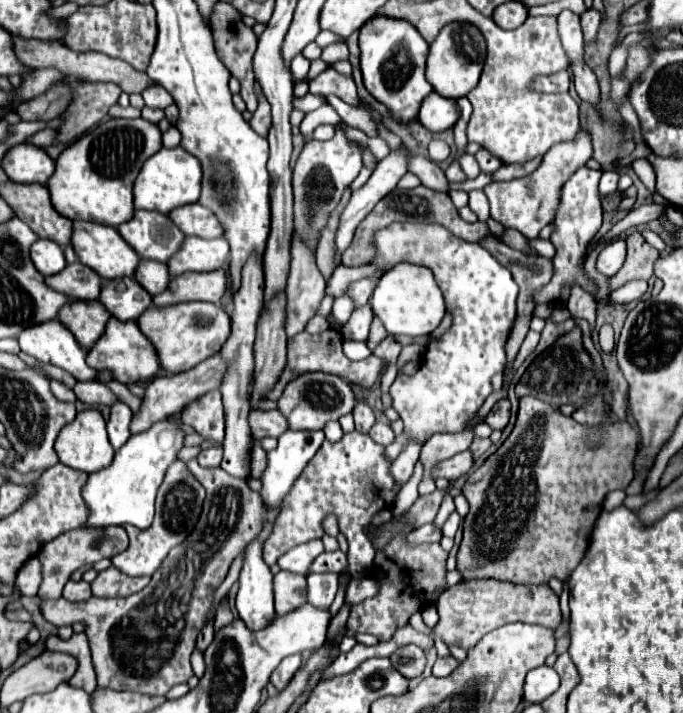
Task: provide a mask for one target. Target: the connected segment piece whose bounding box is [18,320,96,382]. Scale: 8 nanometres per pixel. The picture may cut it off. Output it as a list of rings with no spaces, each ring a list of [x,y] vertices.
[[[58,320],[30,326],[18,336],[22,352],[42,362],[54,364],[70,372],[76,380],[94,380],[96,370],[86,364],[86,352],[78,346],[76,338]]]

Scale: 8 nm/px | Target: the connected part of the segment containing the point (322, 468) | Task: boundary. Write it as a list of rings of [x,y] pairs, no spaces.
[[[344,434],[340,442],[324,442],[320,450],[314,454],[306,470],[298,476],[290,494],[286,494],[280,516],[274,522],[274,530],[264,542],[262,558],[268,566],[276,564],[276,560],[292,550],[298,544],[304,544],[312,538],[322,538],[322,520],[328,514],[336,514],[340,522],[340,532],[348,538],[352,568],[348,572],[352,578],[366,576],[372,570],[374,548],[370,548],[370,540],[364,534],[364,526],[370,524],[372,516],[380,510],[388,508],[400,490],[400,486],[390,476],[390,462],[384,458],[384,446],[378,446],[368,434]]]

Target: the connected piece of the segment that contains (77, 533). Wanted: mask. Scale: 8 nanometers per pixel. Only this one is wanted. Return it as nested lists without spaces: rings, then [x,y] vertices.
[[[122,526],[78,528],[78,530],[70,530],[66,534],[60,534],[52,542],[48,542],[42,548],[42,552],[38,554],[38,558],[42,562],[42,576],[44,576],[38,596],[42,600],[58,600],[62,596],[62,588],[70,580],[72,572],[76,572],[78,568],[86,568],[102,558],[112,558],[112,556],[124,552],[126,548],[128,548],[128,534]]]

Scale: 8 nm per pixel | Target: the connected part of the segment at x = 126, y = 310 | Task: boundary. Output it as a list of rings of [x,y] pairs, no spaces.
[[[114,278],[104,284],[98,300],[118,320],[136,320],[152,304],[152,296],[134,278]]]

